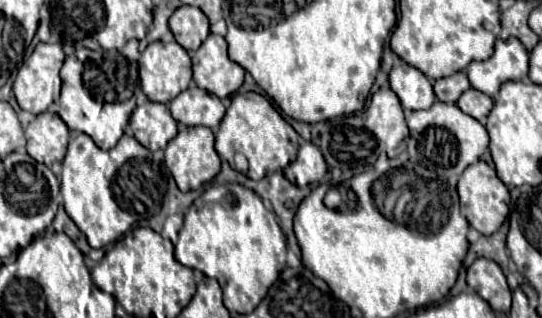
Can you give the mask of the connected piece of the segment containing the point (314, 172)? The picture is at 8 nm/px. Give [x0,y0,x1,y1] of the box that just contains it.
[284,142,328,186]

